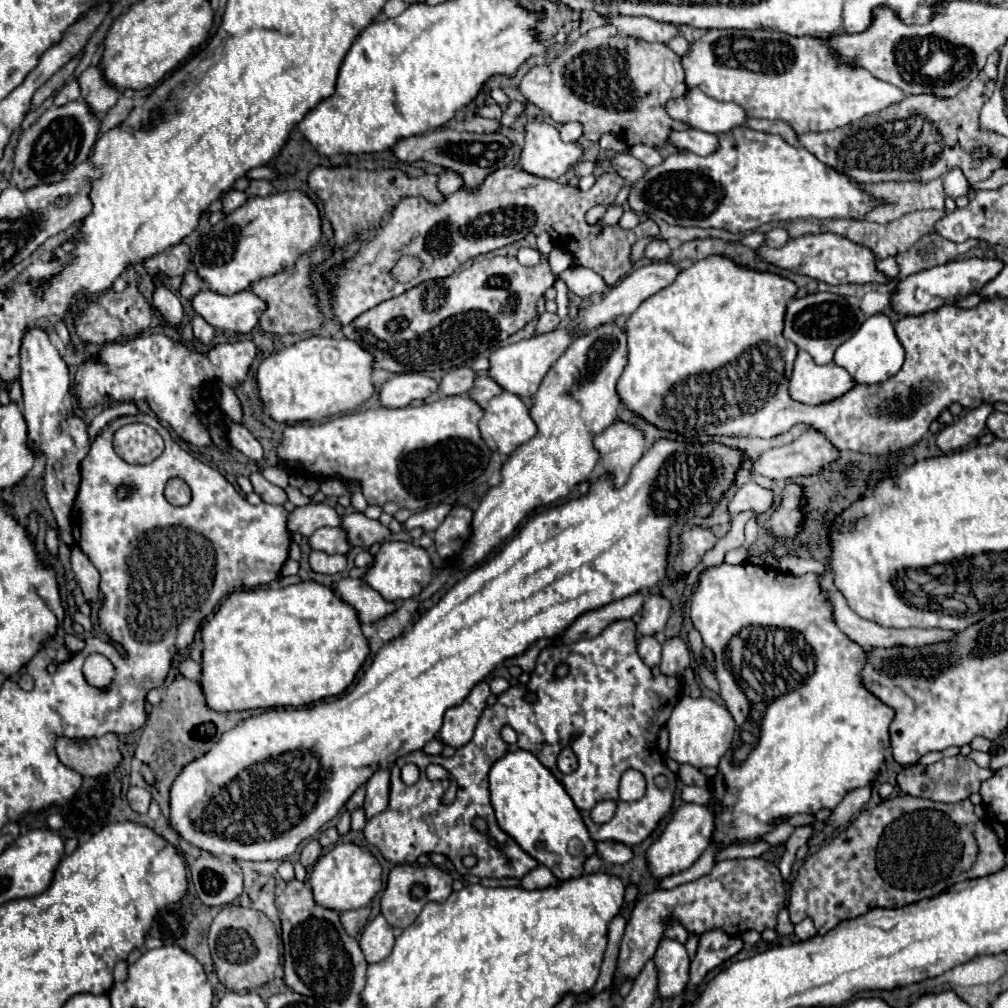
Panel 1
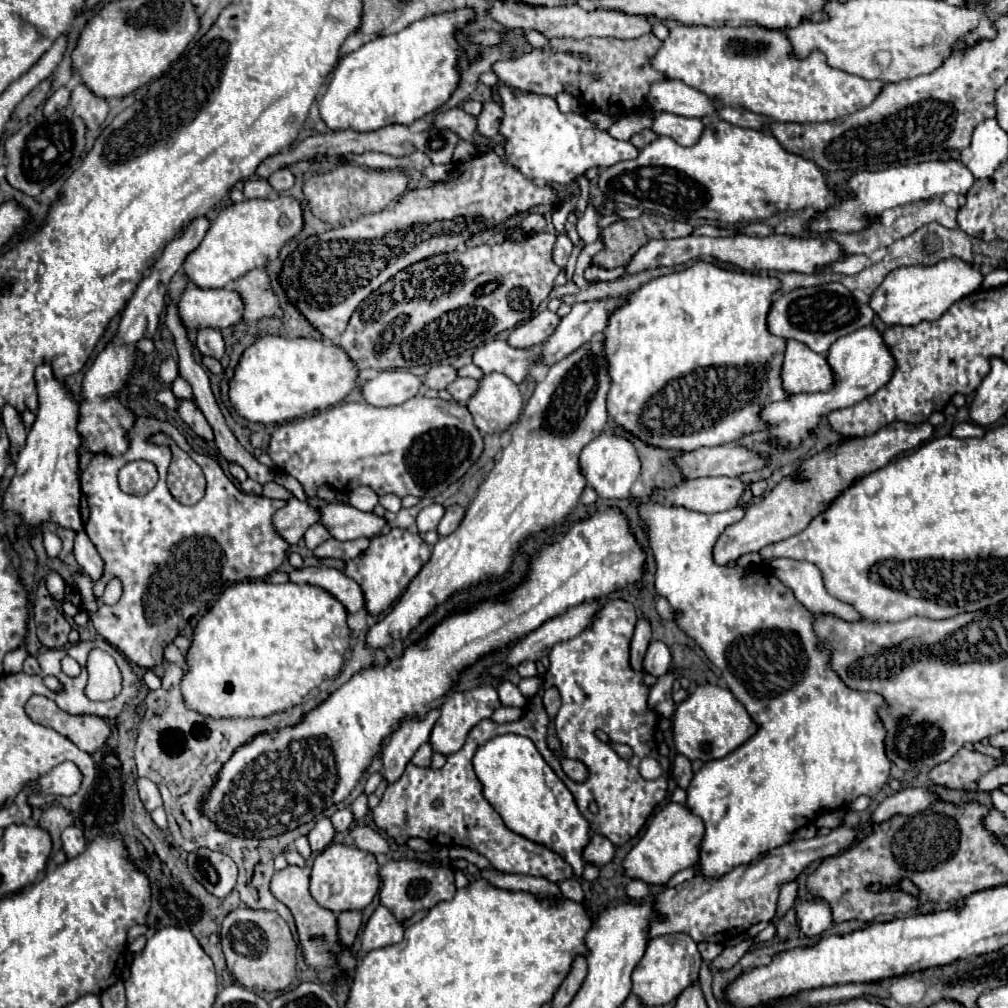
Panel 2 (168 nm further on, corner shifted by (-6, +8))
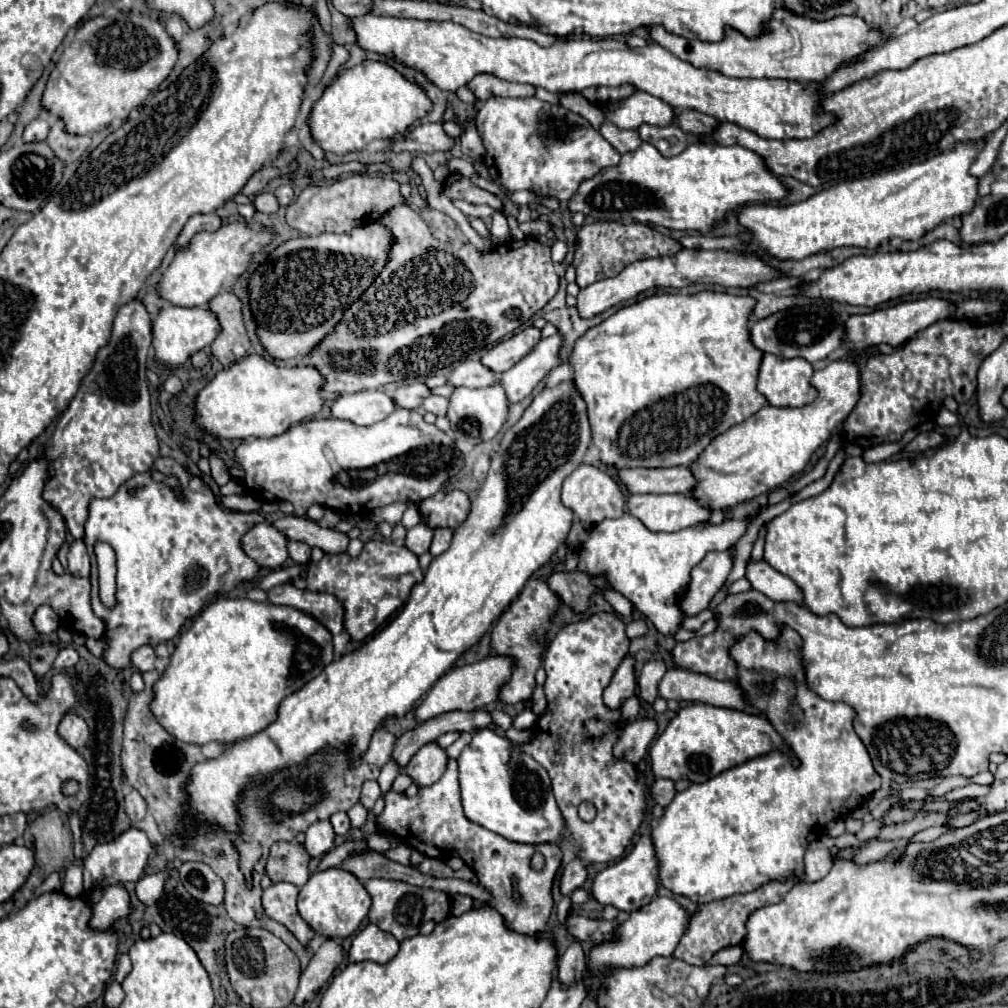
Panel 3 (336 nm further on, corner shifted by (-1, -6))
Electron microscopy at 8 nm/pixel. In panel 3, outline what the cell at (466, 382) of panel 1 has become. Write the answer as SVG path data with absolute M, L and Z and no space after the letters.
M417 382L417 384L405 384L405 386L399 386L393 394L395 398L395 404L399 408L409 408L409 410L419 410L423 400L431 396L431 390L423 384L423 382Z

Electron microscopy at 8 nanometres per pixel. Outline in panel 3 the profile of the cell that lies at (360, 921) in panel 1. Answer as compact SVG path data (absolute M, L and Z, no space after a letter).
M327 938L313 954L307 970L301 974L301 982L295 994L295 1004L303 1004L315 998L315 994L331 980L333 972L343 960L343 948L337 940Z

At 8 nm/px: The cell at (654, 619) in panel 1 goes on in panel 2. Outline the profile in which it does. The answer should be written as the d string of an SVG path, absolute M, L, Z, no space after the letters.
M640 618L636 624L636 630L634 630L632 644L630 644L630 664L634 670L642 668L642 660L644 660L644 654L648 650L650 636L652 636L652 628L650 628L648 620Z

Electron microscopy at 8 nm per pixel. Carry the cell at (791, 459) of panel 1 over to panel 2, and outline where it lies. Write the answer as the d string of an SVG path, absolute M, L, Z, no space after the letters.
M724 444L724 446L716 446L716 448L698 448L692 452L686 452L682 456L678 456L674 460L680 468L680 474L684 478L700 478L700 476L730 476L730 478L738 478L744 472L752 472L764 466L764 458L754 454L752 450L746 448L732 448L732 444Z

